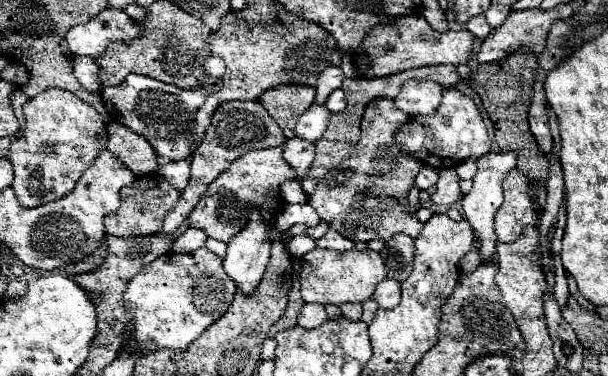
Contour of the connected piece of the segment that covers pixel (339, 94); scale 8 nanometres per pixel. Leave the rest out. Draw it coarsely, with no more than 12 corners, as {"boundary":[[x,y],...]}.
{"boundary":[[334,90],[326,106],[330,112],[346,110],[344,90]]}

